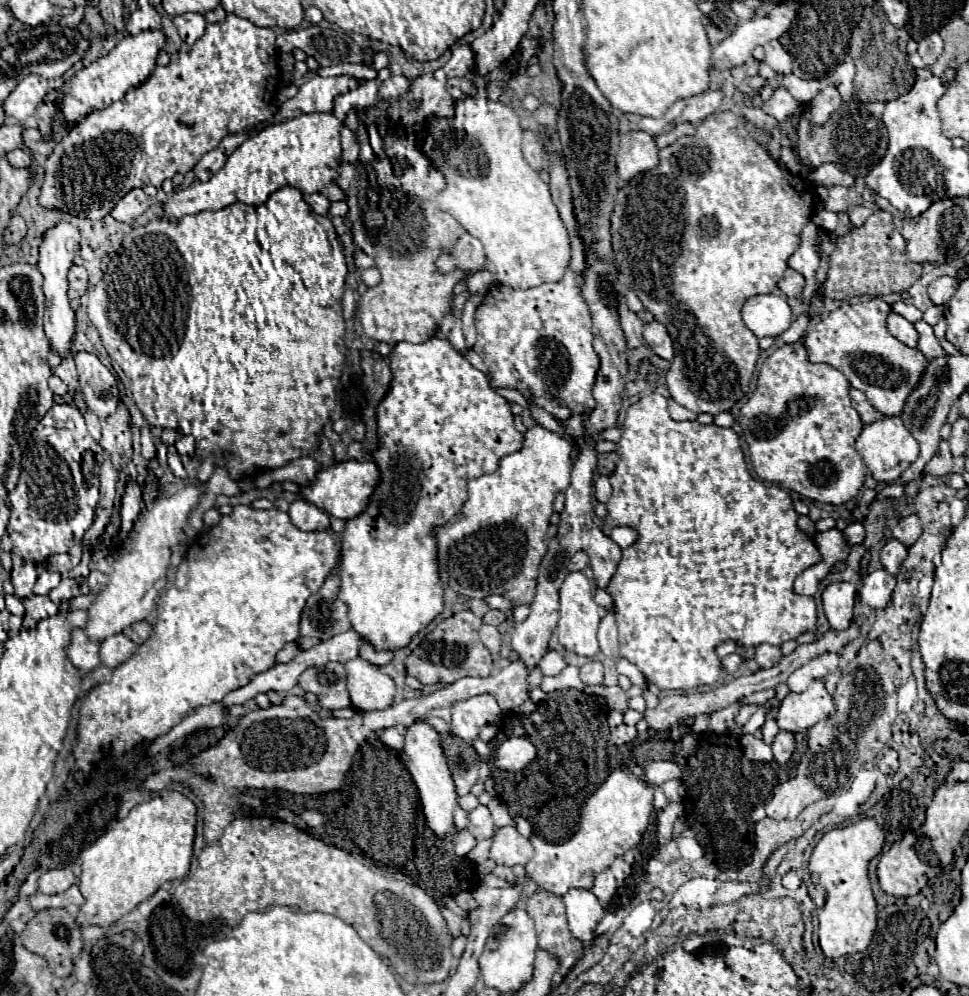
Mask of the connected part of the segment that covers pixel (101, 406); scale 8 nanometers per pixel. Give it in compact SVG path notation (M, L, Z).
M86 351L76 353L76 369L80 375L80 389L86 405L100 417L108 417L118 407L116 377L102 365L102 361Z

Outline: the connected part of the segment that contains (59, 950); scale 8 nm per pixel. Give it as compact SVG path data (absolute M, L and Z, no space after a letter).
M66 909L38 911L34 915L34 919L28 921L26 929L20 933L20 941L28 951L44 957L48 961L52 973L58 977L68 977L72 973L74 957L82 951L82 933L78 929L78 925L74 923L74 917Z

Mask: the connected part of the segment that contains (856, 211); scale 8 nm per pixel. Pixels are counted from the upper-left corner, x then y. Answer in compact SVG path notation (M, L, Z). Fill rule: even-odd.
M854 207L854 209L850 211L850 221L852 221L854 227L860 227L860 225L864 225L864 221L866 221L870 215L872 215L872 209L868 209L868 207Z

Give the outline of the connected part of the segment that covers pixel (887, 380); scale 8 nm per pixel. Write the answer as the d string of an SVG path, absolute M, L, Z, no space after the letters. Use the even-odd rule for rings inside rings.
M882 299L854 305L844 301L826 319L808 331L804 345L812 363L828 363L836 367L840 373L844 373L848 383L860 389L882 415L892 417L900 415L902 405L910 391L918 385L928 359L918 349L906 347L888 333L886 315L890 311L890 305Z

